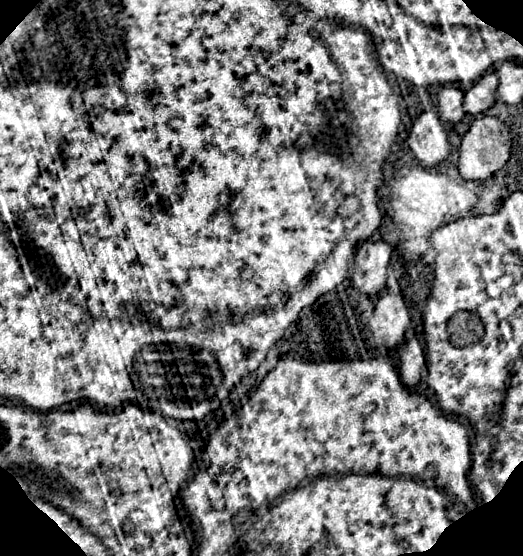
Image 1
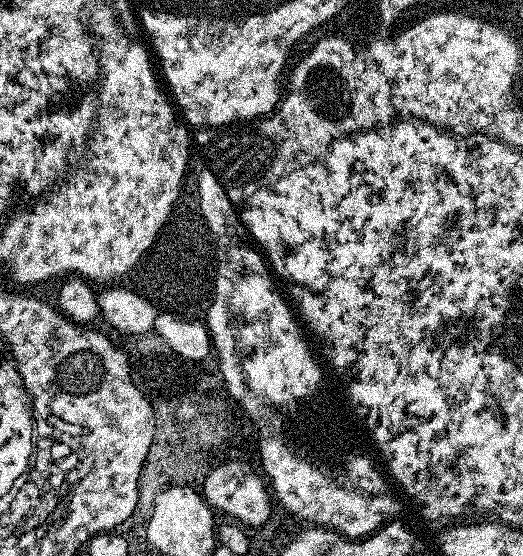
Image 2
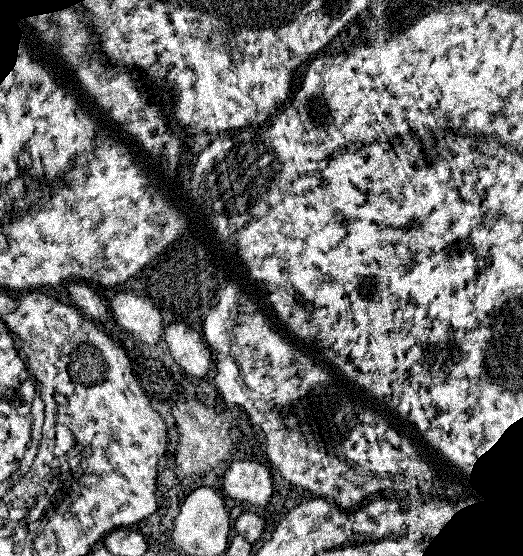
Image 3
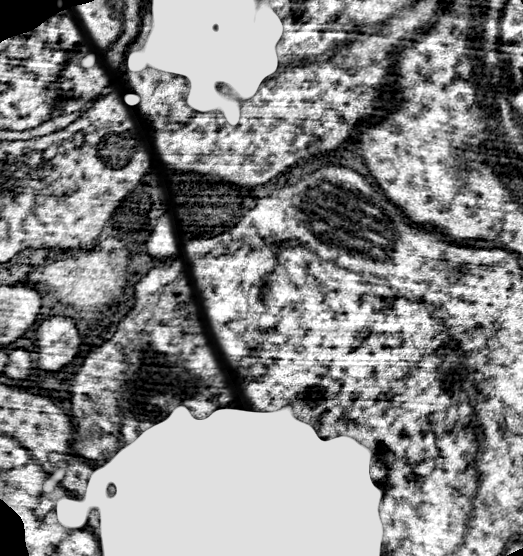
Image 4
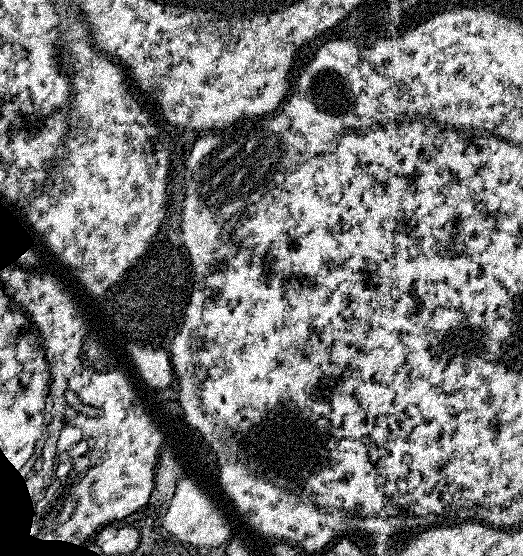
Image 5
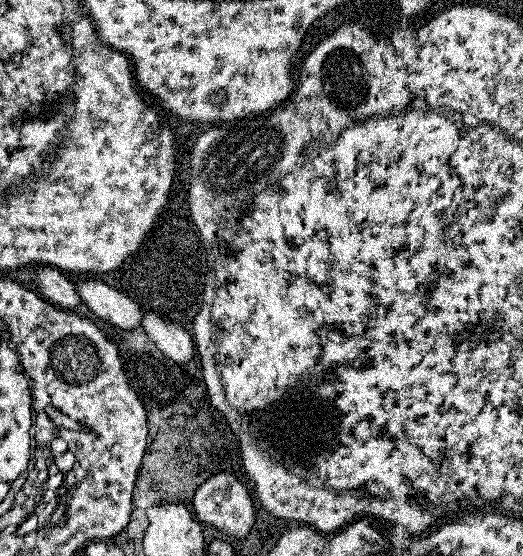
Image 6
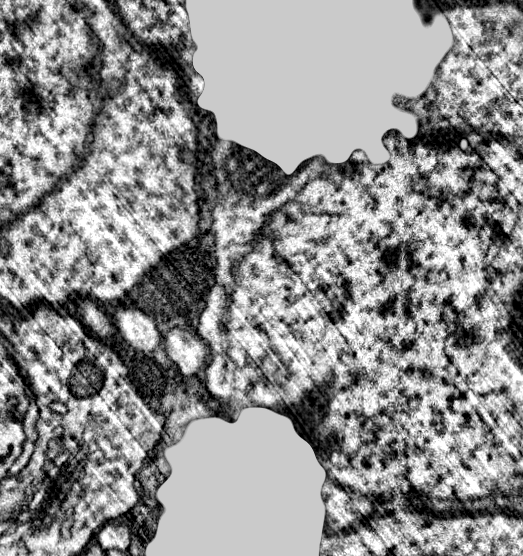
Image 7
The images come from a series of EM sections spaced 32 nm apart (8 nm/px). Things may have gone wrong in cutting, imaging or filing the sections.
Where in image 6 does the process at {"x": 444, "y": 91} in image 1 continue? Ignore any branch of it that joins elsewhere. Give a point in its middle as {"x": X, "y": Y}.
{"x": 221, "y": 551}

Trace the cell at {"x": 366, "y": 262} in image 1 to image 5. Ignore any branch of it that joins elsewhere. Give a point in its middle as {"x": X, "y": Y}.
{"x": 152, "y": 365}

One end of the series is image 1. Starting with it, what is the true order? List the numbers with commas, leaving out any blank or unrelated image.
1, 7, 4, 3, 5, 2, 6

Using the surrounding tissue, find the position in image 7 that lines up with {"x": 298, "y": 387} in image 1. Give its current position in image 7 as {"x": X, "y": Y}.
{"x": 164, "y": 227}

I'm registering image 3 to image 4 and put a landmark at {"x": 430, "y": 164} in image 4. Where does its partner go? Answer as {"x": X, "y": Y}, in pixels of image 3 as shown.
{"x": 227, "y": 75}

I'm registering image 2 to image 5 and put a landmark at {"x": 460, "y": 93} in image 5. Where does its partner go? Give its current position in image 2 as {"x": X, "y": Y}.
{"x": 449, "y": 96}

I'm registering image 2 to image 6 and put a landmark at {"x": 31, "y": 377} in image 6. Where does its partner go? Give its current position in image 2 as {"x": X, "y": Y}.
{"x": 34, "y": 393}

